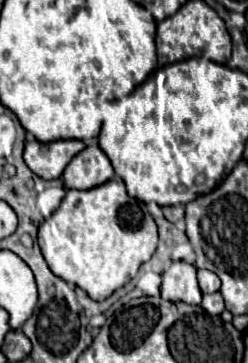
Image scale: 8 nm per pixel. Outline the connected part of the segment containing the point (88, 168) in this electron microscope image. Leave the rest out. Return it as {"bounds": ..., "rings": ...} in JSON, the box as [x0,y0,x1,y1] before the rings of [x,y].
{"bounds":[63,146,113,190],"rings":[[[87,146],[79,152],[63,172],[63,186],[67,190],[89,190],[113,178],[113,166],[99,146]]]}

